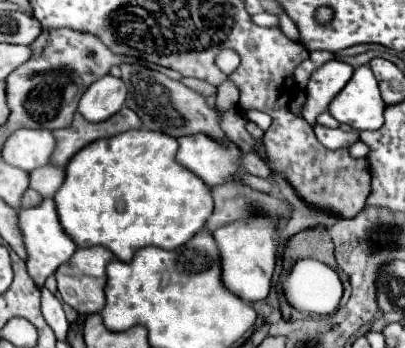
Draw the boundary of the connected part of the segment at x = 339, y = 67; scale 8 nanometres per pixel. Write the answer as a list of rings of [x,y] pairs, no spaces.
[[[337,59],[315,69],[311,73],[311,79],[305,89],[307,99],[301,107],[301,117],[307,123],[315,125],[317,117],[327,111],[327,107],[335,99],[335,95],[347,85],[347,81],[351,79],[351,73],[353,73],[353,67],[343,61],[337,61]]]

